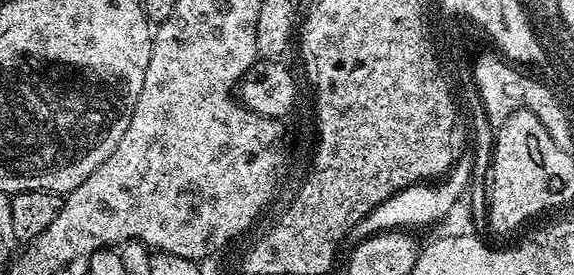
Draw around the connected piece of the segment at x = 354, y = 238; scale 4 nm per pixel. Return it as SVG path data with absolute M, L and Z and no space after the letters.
M463 156L454 164L449 175L435 183L416 184L400 190L398 194L391 195L380 206L376 206L358 225L354 225L347 234L345 242L349 246L356 246L374 234L384 230L416 229L412 227L432 227L441 220L452 205L462 196L471 184L473 158Z

